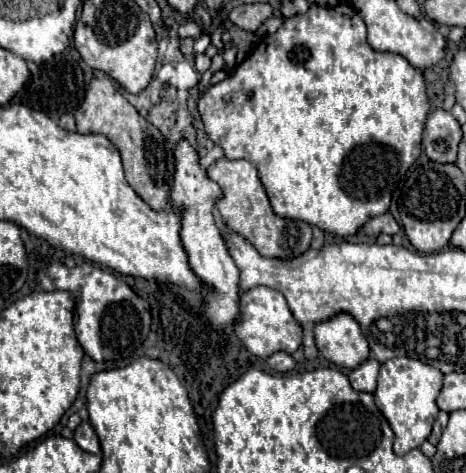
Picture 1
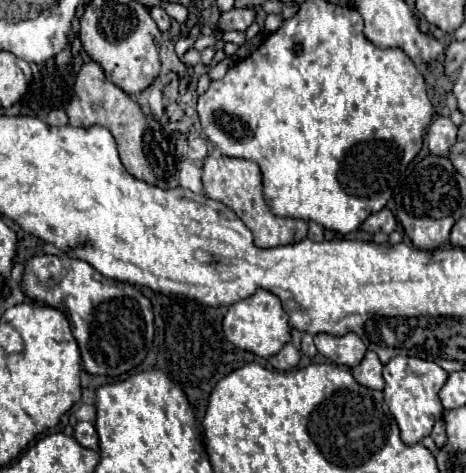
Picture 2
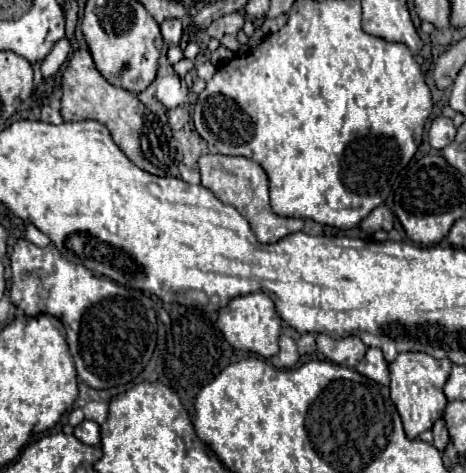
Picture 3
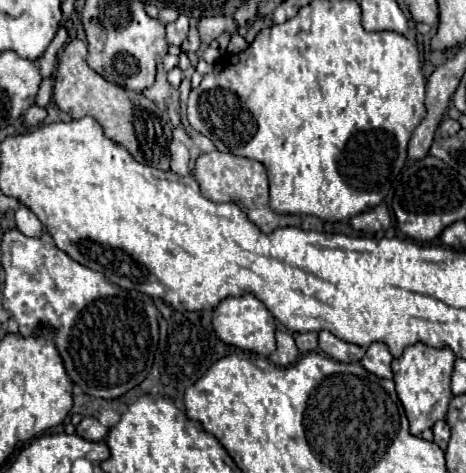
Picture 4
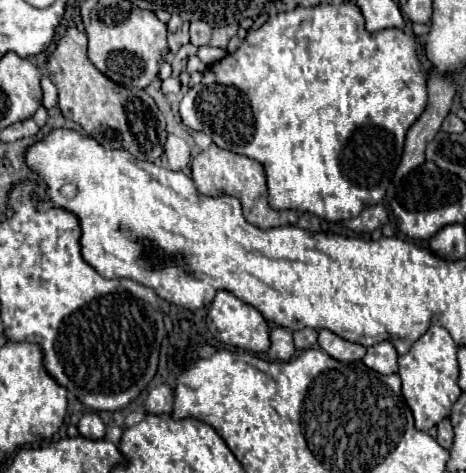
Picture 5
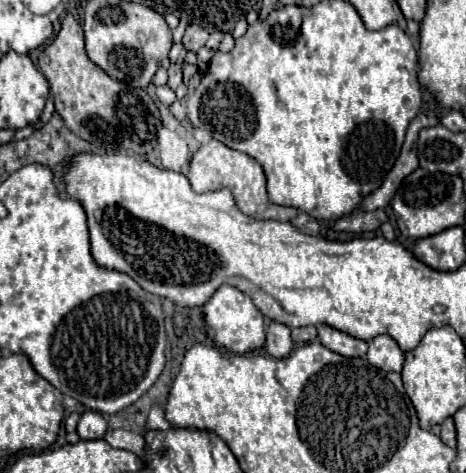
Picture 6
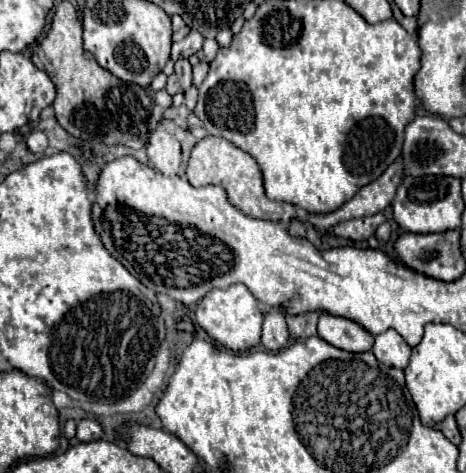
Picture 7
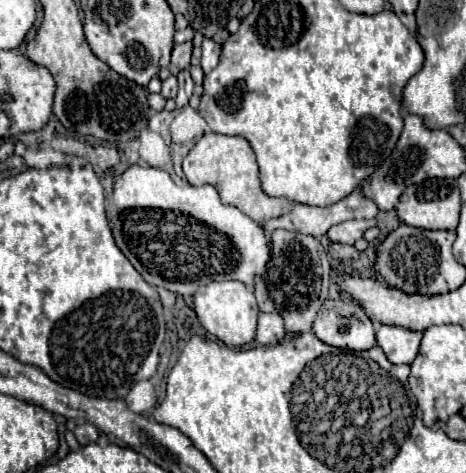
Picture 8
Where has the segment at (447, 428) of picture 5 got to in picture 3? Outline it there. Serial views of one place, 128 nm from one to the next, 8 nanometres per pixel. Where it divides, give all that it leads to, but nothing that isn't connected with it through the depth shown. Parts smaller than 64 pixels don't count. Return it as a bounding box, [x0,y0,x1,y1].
[432,418,448,452]

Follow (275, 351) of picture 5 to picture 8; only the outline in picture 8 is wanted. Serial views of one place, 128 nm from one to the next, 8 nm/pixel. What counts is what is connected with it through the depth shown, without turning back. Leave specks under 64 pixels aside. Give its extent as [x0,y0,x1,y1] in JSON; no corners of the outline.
[254,312,286,344]

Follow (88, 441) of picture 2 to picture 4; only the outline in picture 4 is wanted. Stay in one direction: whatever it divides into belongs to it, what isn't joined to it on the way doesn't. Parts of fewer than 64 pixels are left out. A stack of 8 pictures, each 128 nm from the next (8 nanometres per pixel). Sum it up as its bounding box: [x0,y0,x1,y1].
[76,416,108,442]

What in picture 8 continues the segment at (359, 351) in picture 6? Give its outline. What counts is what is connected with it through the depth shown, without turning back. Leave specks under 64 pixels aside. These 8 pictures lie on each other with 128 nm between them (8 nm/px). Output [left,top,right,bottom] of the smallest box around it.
[312,298,376,350]

